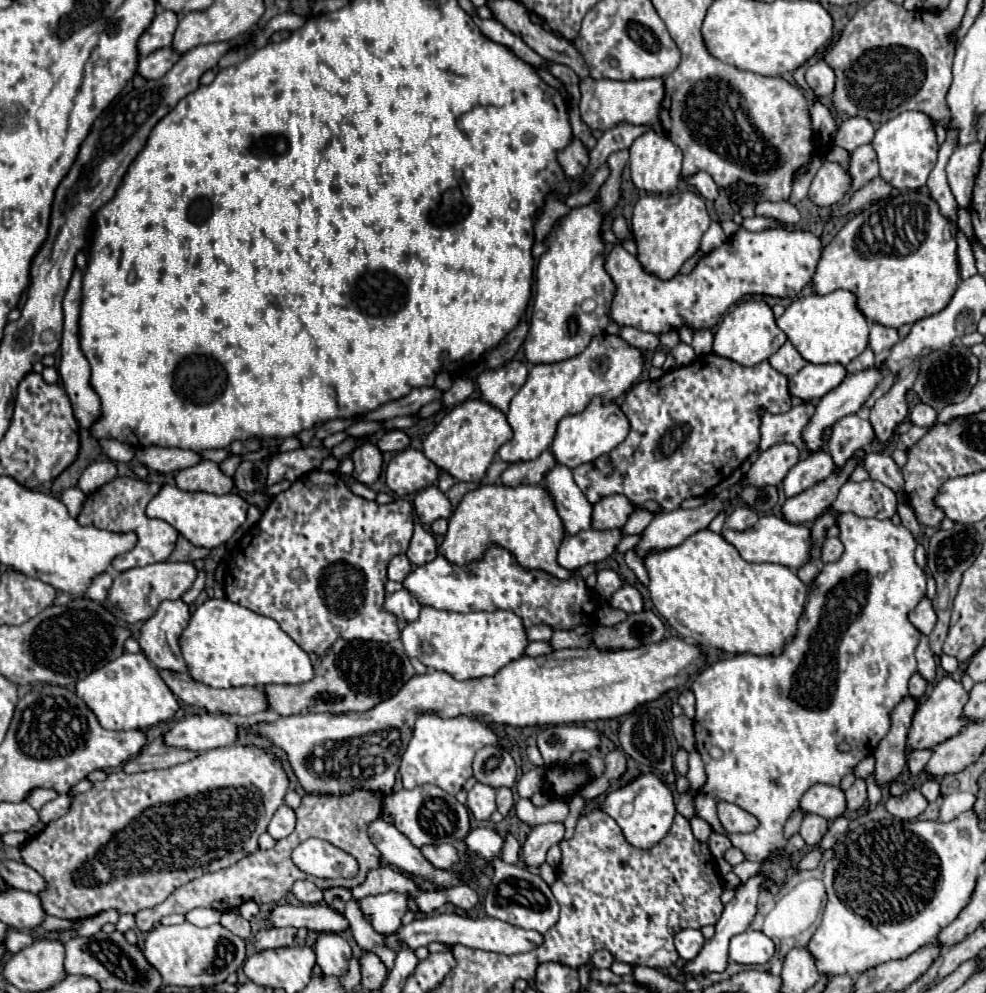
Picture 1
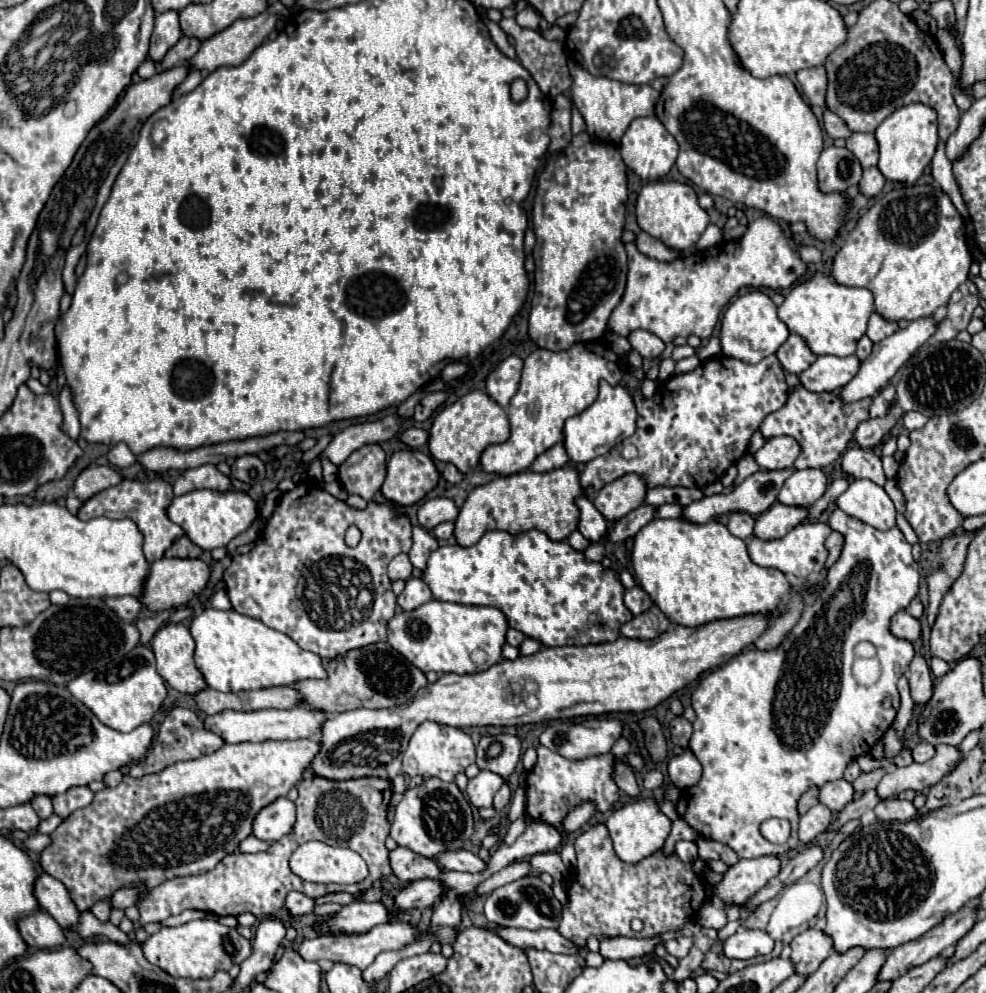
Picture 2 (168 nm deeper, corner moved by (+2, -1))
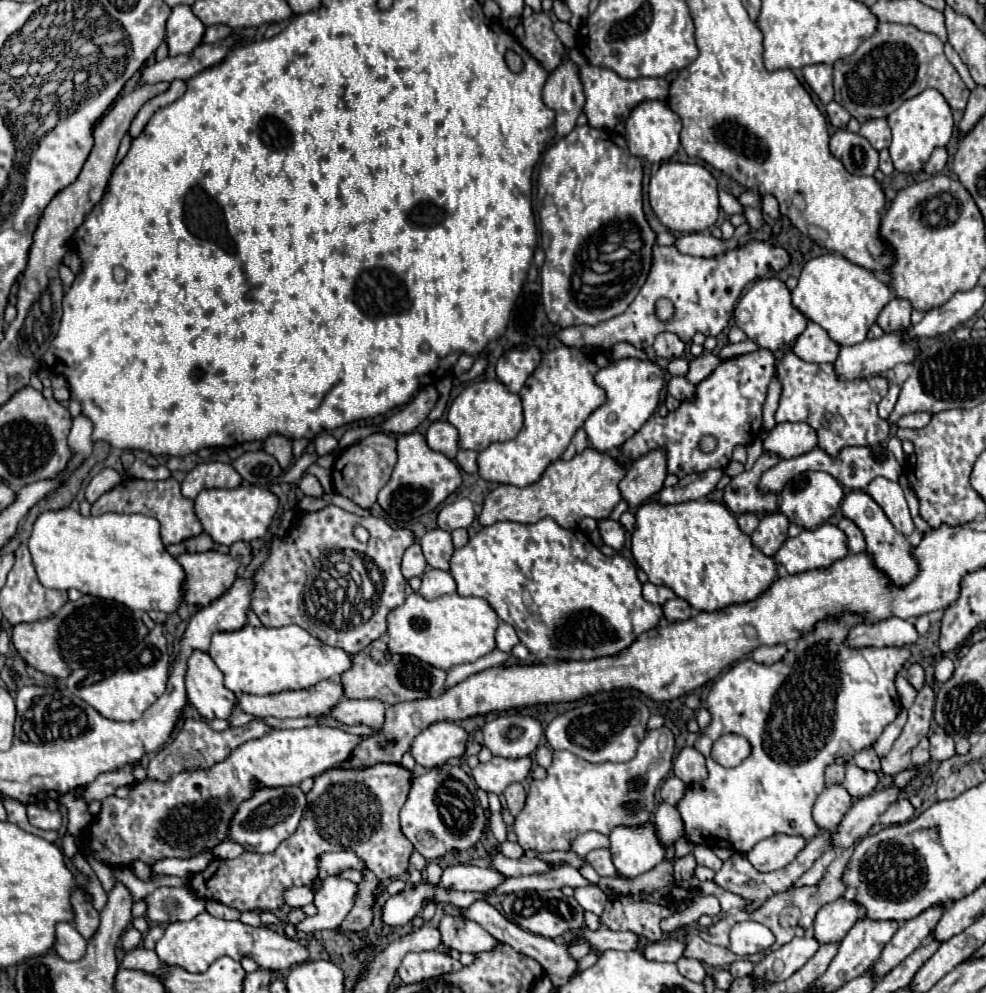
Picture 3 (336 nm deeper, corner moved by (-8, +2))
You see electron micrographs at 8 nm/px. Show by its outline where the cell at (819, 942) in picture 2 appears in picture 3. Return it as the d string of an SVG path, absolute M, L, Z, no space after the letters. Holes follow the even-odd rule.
M838 899L824 905L814 921L814 939L820 945L840 943L850 927L860 919L860 907L854 901Z

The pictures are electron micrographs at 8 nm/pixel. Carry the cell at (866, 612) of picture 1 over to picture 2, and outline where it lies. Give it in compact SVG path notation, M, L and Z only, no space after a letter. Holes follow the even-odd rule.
M838 508L830 514L828 524L844 536L844 550L840 560L828 570L826 586L820 596L802 610L802 618L792 628L796 632L790 632L782 644L770 652L740 652L724 666L708 672L692 692L692 708L696 710L698 720L694 720L694 732L688 746L704 772L696 786L682 792L676 812L694 832L698 832L698 836L730 846L738 858L784 854L798 848L798 798L810 786L822 786L830 780L842 778L846 764L870 752L884 736L900 706L896 682L914 658L914 646L892 638L888 630L892 614L910 604L920 584L918 562L912 558L904 534L900 528L886 532L876 530ZM862 640L876 646L882 666L880 680L872 686L860 686L852 676L854 648ZM884 698L890 698L894 710L884 710ZM768 818L786 818L792 824L788 842L772 844L758 832L760 824Z

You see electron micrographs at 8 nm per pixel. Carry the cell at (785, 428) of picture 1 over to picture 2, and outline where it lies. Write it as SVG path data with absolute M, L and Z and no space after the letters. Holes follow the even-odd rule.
M798 384L790 394L786 404L768 414L760 424L760 432L764 438L772 436L792 436L802 446L800 456L794 462L796 470L802 468L824 468L840 458L840 454L848 448L848 442L854 438L854 430L860 422L868 420L868 408L872 398L862 398L856 402L844 402L834 392L810 392L802 384Z

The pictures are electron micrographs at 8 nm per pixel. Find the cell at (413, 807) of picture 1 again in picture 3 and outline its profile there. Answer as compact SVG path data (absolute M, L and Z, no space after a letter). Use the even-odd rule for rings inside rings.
M434 767L412 781L408 799L400 811L400 825L406 839L426 859L438 859L448 851L468 851L484 835L486 815L478 801L478 787L462 767Z

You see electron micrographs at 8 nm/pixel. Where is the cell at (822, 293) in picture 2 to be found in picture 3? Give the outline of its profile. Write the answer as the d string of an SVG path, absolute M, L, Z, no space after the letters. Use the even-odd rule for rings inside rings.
M828 253L810 259L792 291L792 303L802 315L828 331L830 339L844 345L858 345L866 339L868 329L876 323L882 307L892 299L892 291L872 271L852 265L838 253Z

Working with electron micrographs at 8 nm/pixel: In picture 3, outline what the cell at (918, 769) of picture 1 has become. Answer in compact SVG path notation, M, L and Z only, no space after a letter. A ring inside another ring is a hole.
M946 733L930 735L930 755L934 761L944 761L954 757L954 741Z

